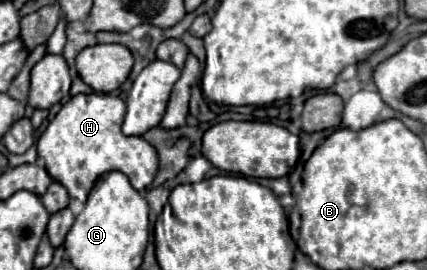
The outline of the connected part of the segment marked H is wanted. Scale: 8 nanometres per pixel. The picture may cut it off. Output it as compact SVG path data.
M78 94L62 106L44 130L36 144L38 156L44 160L44 168L52 180L66 186L70 198L86 202L96 178L112 170L126 174L136 190L144 190L152 184L158 172L158 156L140 136L124 136L120 130L122 120L124 100L120 96Z

